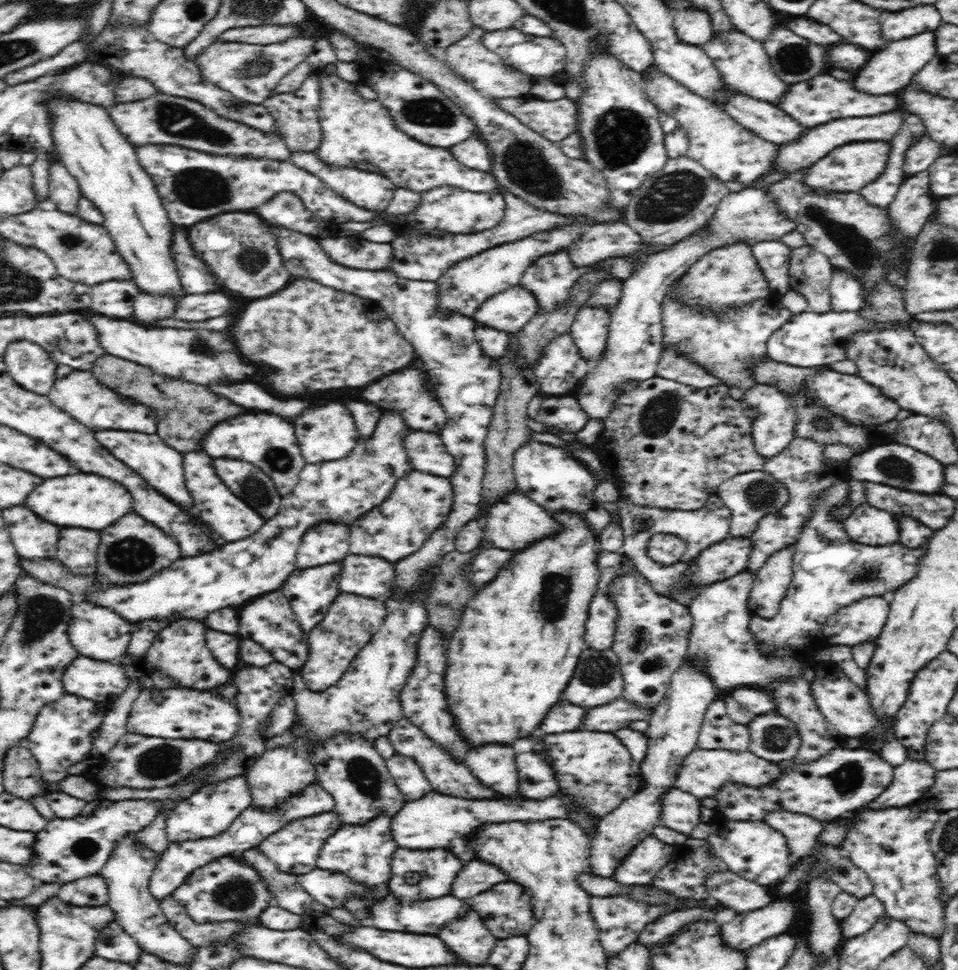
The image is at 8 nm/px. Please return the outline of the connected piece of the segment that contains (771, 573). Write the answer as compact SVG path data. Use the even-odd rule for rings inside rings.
M780 549L768 557L764 566L758 570L750 594L747 609L751 617L761 621L776 616L780 602L793 578L793 549Z

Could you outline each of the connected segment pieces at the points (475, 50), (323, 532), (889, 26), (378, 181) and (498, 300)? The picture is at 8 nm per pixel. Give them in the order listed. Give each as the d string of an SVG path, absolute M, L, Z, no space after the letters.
M472 27L470 34L458 42L446 47L446 62L458 76L462 77L470 86L488 97L510 98L530 95L532 83L536 77L520 72L506 64L498 55L488 51L481 43L483 28Z
M324 522L320 528L310 528L310 532L302 538L302 546L298 548L296 566L312 568L328 562L342 560L348 554L350 546L350 527L348 524Z
M918 6L902 12L884 12L880 32L884 40L902 40L924 30L934 30L941 23L940 13L934 6Z
M294 151L292 154L292 162L308 172L312 172L314 176L318 176L325 186L338 192L340 196L344 196L348 202L365 208L369 211L384 210L388 206L388 202L392 200L392 194L396 190L396 185L392 184L388 178L378 176L376 173L360 170L356 167L332 167L328 163L323 162L316 151Z
M519 284L492 295L470 314L479 324L502 332L519 332L537 313L537 298Z

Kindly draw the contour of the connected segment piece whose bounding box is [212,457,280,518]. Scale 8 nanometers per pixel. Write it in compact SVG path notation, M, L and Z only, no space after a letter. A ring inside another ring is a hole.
M228 457L214 458L212 464L234 495L256 508L260 516L272 518L278 512L280 496L267 472L252 463Z

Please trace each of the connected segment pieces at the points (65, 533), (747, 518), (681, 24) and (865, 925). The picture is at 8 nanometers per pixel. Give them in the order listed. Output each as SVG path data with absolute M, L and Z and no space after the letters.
M62 528L58 542L58 560L76 575L96 573L96 550L100 534L84 528Z
M762 469L736 473L718 486L717 495L722 503L731 509L732 523L728 536L746 538L750 537L758 528L760 519L768 514L778 513L778 510L784 504L788 504L790 499L788 487L784 487L784 483L776 482L776 477L772 477Z
M688 8L673 14L673 24L677 37L692 46L702 46L714 35L712 19L708 13L699 9Z
M873 894L866 895L856 904L852 914L846 920L842 920L841 933L848 938L860 936L885 917L884 904L881 904L880 900Z

